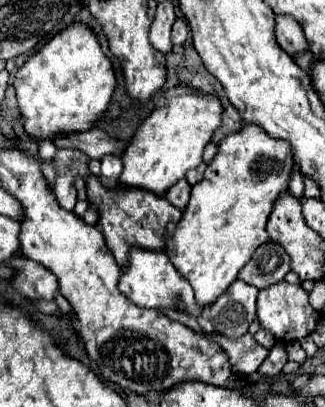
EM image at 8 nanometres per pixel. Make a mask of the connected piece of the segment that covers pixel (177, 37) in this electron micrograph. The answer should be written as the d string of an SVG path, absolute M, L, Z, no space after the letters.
M176 19L174 27L172 27L172 43L174 43L174 45L182 45L182 43L186 41L186 37L188 37L188 27L186 27L186 23L184 23L182 19Z

